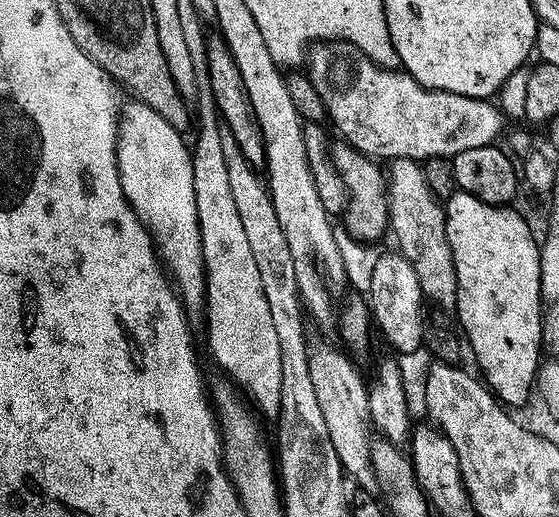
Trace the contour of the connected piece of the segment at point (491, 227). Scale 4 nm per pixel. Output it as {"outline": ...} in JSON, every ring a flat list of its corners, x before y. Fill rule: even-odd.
{"outline":[[458,190,452,194,444,203,445,223,447,224,447,244,451,244,451,256,455,260,455,276,457,277,457,309,455,317,461,321,461,326,465,329,463,332,464,341,473,349,473,354,477,357,477,366,482,370,483,381,490,390,493,391,498,402,506,407,521,405,528,398,529,389,537,381,537,370,539,363,543,358,543,347,541,345,541,319,543,317,543,291,541,288,541,246,539,242,533,239,533,230,525,223,525,218,517,210,509,210,508,205,492,206,467,192]]}

